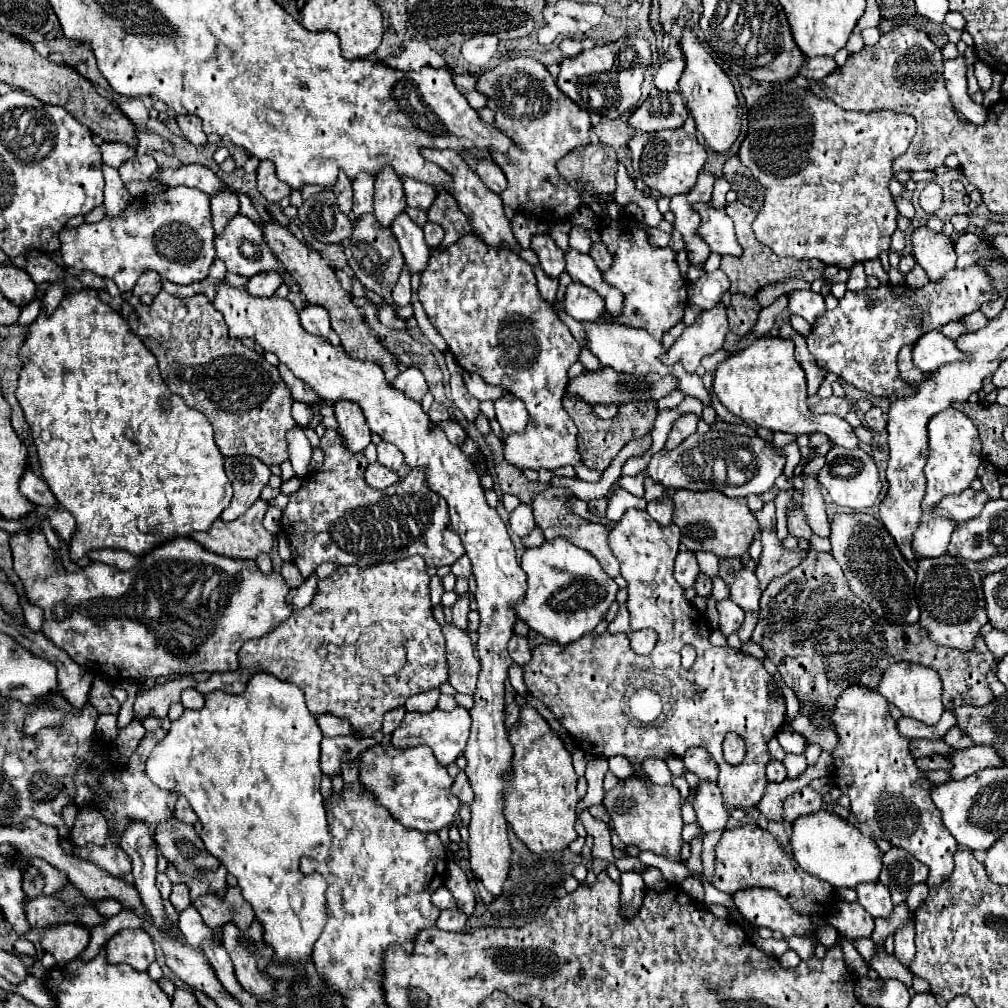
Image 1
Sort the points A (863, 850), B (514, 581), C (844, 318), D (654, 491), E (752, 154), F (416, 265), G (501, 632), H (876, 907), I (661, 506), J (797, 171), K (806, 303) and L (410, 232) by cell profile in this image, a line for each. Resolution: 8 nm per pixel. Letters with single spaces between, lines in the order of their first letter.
A
B G
C
D
E J
F L
H
I
K

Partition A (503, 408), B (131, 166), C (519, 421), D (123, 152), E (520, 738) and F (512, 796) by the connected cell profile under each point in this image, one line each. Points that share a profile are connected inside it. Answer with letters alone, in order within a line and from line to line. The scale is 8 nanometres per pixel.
A C
B
D
E F

